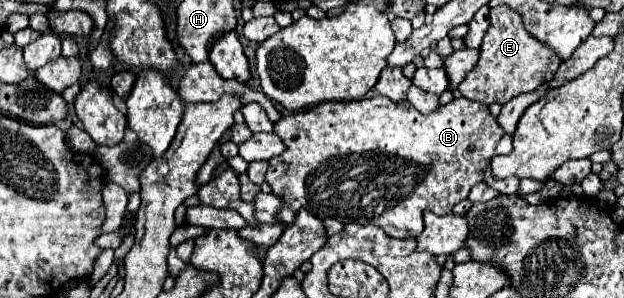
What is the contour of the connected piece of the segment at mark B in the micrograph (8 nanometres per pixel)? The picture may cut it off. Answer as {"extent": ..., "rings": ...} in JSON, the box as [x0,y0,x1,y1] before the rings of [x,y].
{"extent":[266,94,512,238],"rings":[[[374,94],[374,96],[366,96],[362,100],[354,100],[354,102],[324,102],[324,104],[318,104],[310,110],[302,110],[302,112],[296,112],[296,114],[288,114],[284,118],[280,118],[276,124],[274,124],[274,132],[284,140],[286,144],[286,150],[280,154],[280,156],[274,156],[270,160],[270,170],[266,174],[266,182],[272,186],[272,192],[278,194],[278,196],[284,196],[284,206],[282,206],[282,222],[284,224],[290,224],[296,216],[296,212],[300,208],[306,208],[310,214],[318,216],[318,218],[336,218],[338,222],[342,224],[350,224],[350,222],[358,222],[358,224],[374,224],[374,226],[380,226],[384,228],[384,232],[392,238],[416,238],[420,234],[420,226],[422,226],[422,212],[428,208],[432,210],[434,214],[442,216],[442,214],[450,214],[452,208],[466,200],[472,186],[482,182],[484,180],[484,172],[486,168],[490,166],[490,160],[492,156],[496,154],[510,154],[512,152],[512,137],[506,136],[506,132],[502,130],[502,126],[498,124],[498,120],[490,114],[488,106],[486,104],[480,104],[480,102],[472,102],[472,100],[466,100],[466,98],[458,98],[458,100],[452,100],[450,104],[446,106],[438,106],[434,112],[430,114],[420,114],[408,100],[402,100],[402,102],[392,102],[390,98],[384,98],[380,94]]]}

